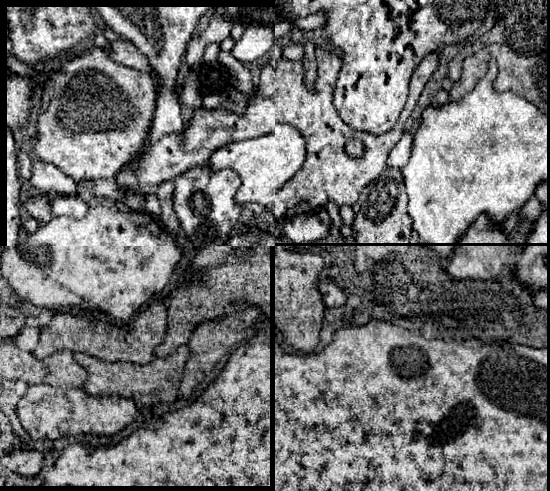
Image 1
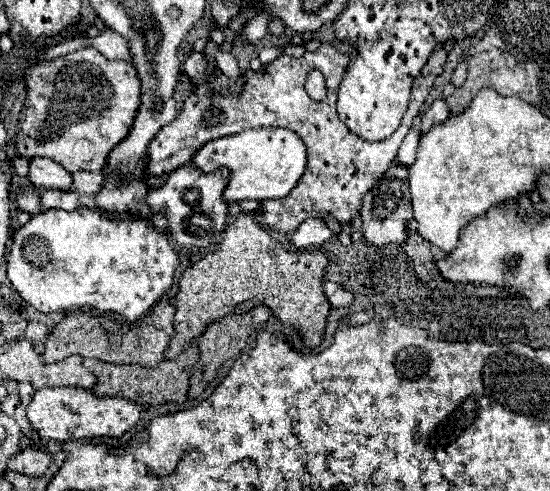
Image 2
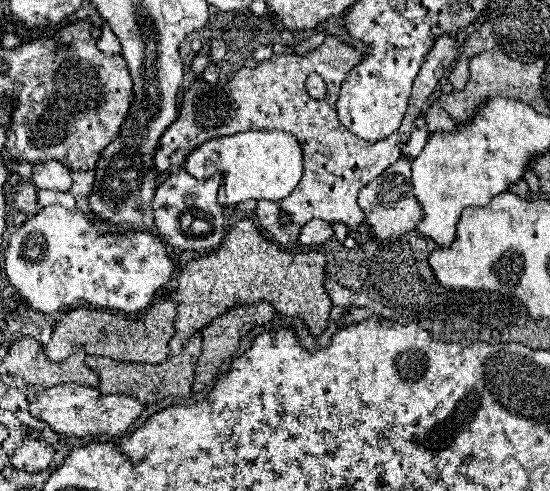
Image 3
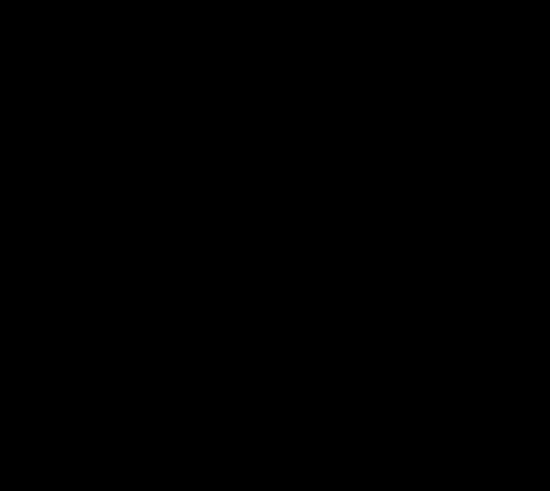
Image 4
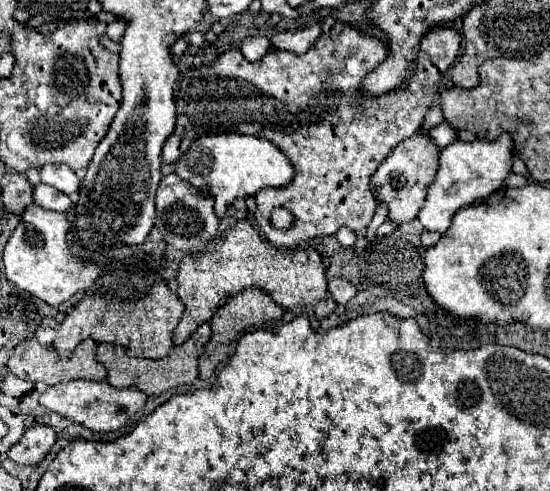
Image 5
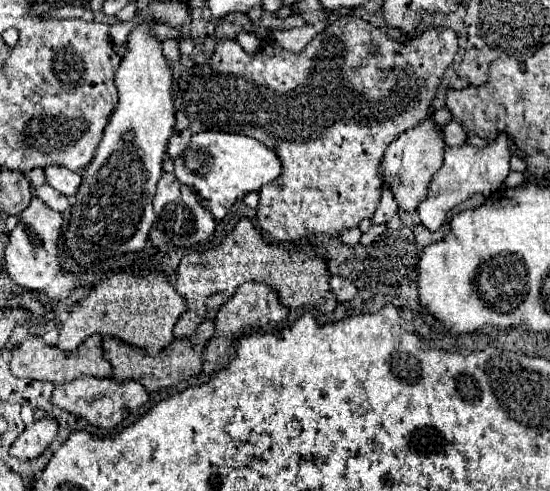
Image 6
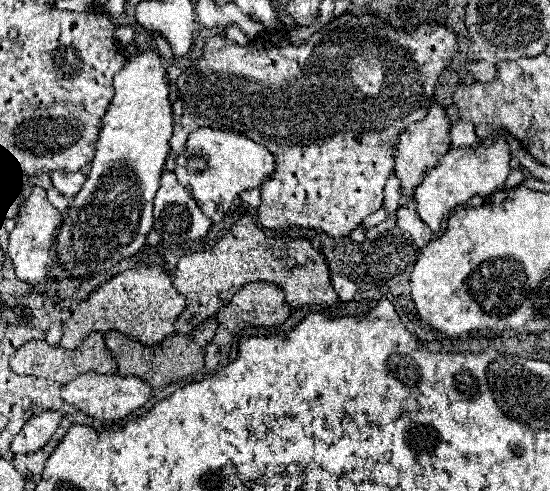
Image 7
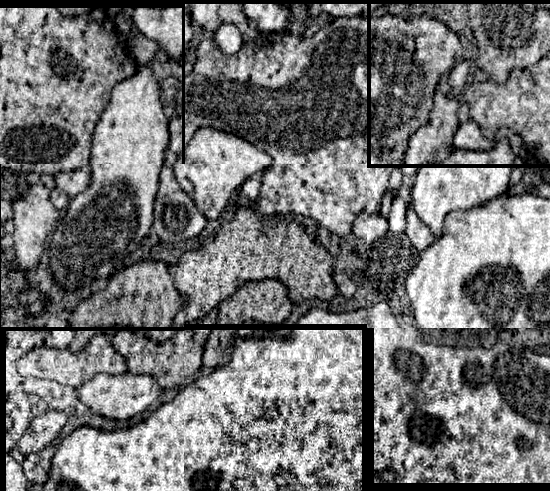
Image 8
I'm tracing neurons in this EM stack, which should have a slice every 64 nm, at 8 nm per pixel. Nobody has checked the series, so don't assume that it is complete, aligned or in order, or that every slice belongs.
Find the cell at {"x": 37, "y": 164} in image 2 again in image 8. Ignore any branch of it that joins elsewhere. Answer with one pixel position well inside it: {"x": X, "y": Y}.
{"x": 72, "y": 183}

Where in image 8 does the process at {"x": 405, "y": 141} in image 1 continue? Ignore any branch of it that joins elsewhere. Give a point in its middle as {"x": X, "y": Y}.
{"x": 470, "y": 137}

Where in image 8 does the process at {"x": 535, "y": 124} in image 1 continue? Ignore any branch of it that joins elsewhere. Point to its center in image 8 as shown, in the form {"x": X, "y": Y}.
{"x": 464, "y": 179}

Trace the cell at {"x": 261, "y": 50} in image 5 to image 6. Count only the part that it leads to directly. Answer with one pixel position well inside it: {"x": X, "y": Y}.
{"x": 252, "y": 44}

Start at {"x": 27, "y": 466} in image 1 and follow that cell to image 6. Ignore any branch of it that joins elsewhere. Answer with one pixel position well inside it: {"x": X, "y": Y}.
{"x": 37, "y": 437}

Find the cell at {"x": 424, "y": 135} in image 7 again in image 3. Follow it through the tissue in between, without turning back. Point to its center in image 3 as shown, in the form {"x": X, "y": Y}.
{"x": 391, "y": 210}

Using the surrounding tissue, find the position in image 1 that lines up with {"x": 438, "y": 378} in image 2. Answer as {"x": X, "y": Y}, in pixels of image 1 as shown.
{"x": 434, "y": 378}

